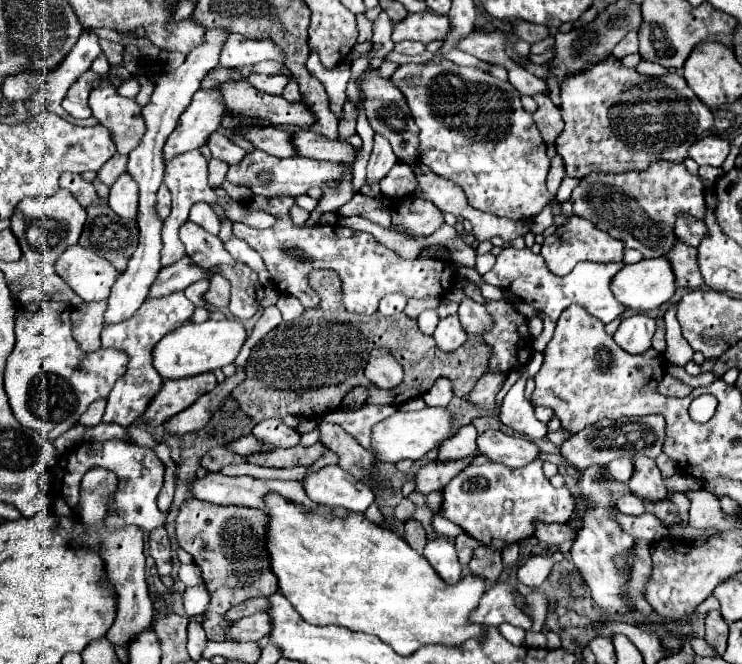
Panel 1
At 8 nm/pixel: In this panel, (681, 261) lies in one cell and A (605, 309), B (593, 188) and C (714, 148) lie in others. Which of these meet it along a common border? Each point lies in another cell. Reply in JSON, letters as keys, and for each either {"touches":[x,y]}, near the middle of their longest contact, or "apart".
{"A":"apart","B":{"touches":[671,247]},"C":"apart"}

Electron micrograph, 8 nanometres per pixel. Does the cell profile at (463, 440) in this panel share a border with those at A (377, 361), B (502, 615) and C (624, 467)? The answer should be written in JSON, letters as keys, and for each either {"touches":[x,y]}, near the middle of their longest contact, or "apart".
{"A":"apart","B":"apart","C":"apart"}

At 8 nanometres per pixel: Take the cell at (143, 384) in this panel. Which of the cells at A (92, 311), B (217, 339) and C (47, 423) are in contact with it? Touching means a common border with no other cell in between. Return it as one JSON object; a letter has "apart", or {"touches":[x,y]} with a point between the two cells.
{"A":{"touches":[100,335]},"B":{"touches":[151,360]},"C":{"touches":[125,368]}}

